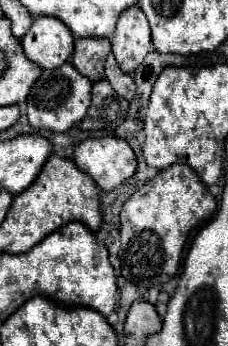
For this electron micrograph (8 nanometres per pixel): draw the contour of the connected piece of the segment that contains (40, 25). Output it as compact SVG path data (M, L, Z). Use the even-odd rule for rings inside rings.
M36 17L32 29L20 41L26 57L42 69L56 69L70 61L74 49L70 29L56 17Z

